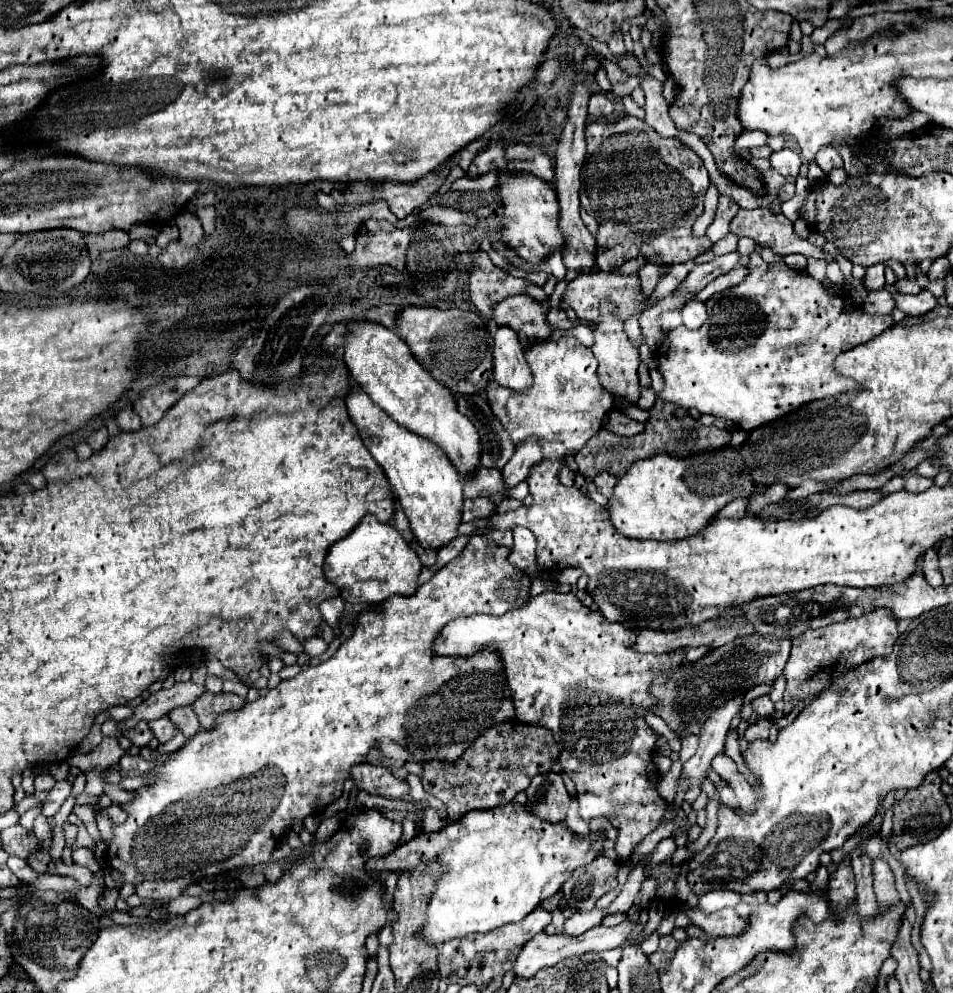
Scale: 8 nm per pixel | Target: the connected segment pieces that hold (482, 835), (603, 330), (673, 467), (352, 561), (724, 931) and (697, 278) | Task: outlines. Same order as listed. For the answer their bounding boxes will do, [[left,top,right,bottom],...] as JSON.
[[367,801,607,945],[593,301,639,405],[609,445,755,541],[323,515,421,611],[687,907,745,937],[679,253,741,293]]

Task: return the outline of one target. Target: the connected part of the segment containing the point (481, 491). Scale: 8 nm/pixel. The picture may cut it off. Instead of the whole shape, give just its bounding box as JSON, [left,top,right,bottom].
[463,467,509,497]

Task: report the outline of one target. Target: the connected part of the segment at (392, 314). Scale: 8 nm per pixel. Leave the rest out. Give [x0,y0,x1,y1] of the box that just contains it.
[366,304,402,328]

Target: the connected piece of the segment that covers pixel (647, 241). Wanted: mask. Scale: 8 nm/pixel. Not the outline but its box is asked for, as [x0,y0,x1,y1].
[579,117,711,271]

